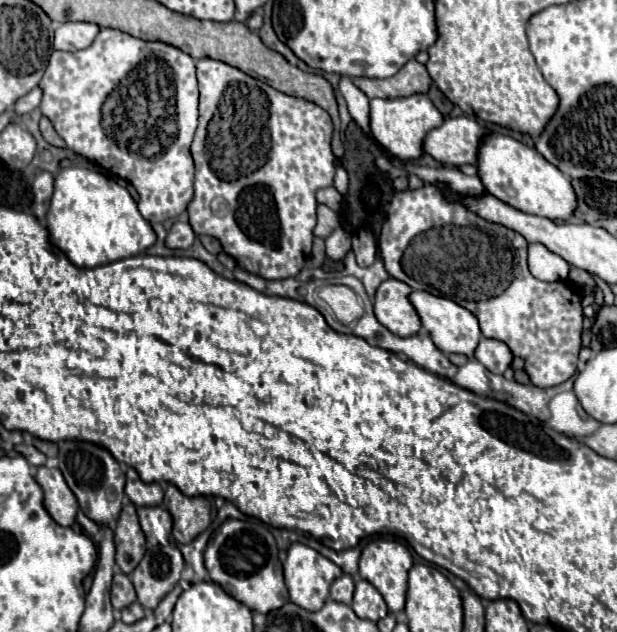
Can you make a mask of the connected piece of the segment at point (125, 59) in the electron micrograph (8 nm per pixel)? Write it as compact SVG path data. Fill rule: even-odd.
M104 29L84 51L54 51L40 87L44 91L40 105L42 115L52 121L56 133L66 141L68 149L130 181L140 195L138 209L146 221L162 223L168 217L178 217L186 211L194 195L194 163L190 157L190 143L198 125L196 61L188 53L160 41L150 43L134 39L122 31Z

